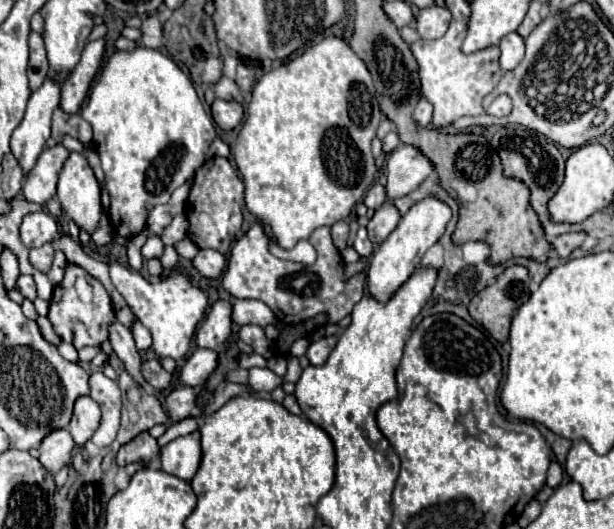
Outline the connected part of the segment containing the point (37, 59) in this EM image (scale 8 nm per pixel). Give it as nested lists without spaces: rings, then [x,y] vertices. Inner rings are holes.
[[[30,31],[30,65],[28,65],[28,79],[30,79],[30,89],[36,91],[42,81],[46,79],[48,75],[48,69],[50,69],[50,63],[48,63],[48,57],[46,57],[46,49],[44,49],[44,41],[42,41],[42,35],[36,33],[36,31]]]

